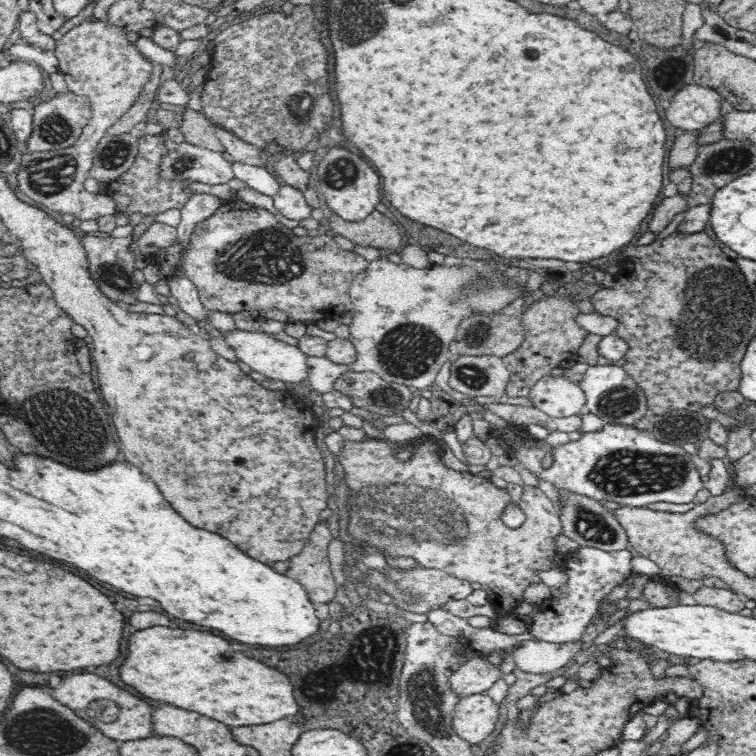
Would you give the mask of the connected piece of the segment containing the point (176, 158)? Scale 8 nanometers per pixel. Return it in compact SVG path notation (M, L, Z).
M186 141L176 144L176 150L170 150L162 156L158 175L162 179L204 184L227 183L234 178L230 159L224 153L194 146Z

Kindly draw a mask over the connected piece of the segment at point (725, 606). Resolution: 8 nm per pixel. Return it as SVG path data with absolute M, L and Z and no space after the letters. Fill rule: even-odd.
M713 581L704 582L700 589L692 594L692 597L697 604L714 606L727 612L738 613L745 608L742 596Z

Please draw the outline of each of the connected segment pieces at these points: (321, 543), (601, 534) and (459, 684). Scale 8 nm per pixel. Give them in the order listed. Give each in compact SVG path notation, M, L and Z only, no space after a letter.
M324 524L312 530L307 544L296 556L288 559L288 569L283 573L297 580L312 602L326 604L336 596L335 577L324 558L330 532L331 529Z
M555 487L559 504L553 503L556 513L562 523L562 532L568 538L578 542L579 546L597 548L605 551L619 551L628 548L629 538L622 523L618 522L614 510L604 507L600 500L594 500L589 496L575 494L563 488Z
M476 654L450 676L452 690L460 697L484 693L502 678L500 665L490 662L486 656Z

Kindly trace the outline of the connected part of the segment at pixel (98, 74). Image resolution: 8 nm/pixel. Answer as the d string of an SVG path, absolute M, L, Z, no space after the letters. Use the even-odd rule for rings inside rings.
M93 15L84 18L62 38L52 40L50 52L58 61L58 70L64 76L69 91L86 96L91 103L92 114L89 124L82 129L73 146L52 152L28 153L24 150L22 164L16 174L18 186L30 200L62 215L73 214L82 221L114 215L117 203L107 196L88 192L84 188L84 180L89 177L100 139L138 102L143 87L154 72L153 62L139 52L135 42L126 39L121 28Z

